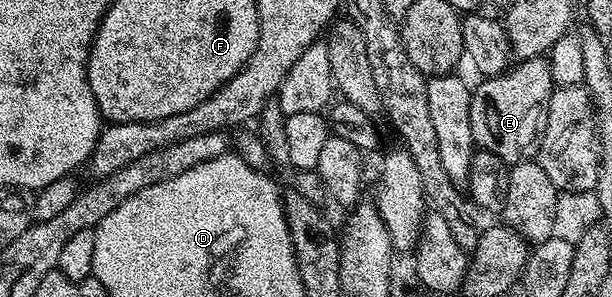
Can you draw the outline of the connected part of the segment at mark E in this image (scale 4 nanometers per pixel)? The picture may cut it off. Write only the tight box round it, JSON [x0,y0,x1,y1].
[471,58,556,165]

